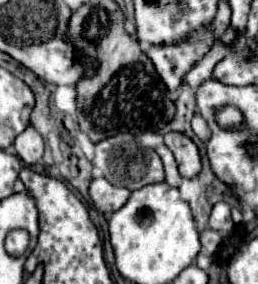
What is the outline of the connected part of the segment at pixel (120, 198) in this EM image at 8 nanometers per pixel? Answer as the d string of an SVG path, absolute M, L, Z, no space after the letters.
M95 178L89 186L89 196L101 214L111 214L129 200L131 192L127 188L117 188L109 184L105 178Z

